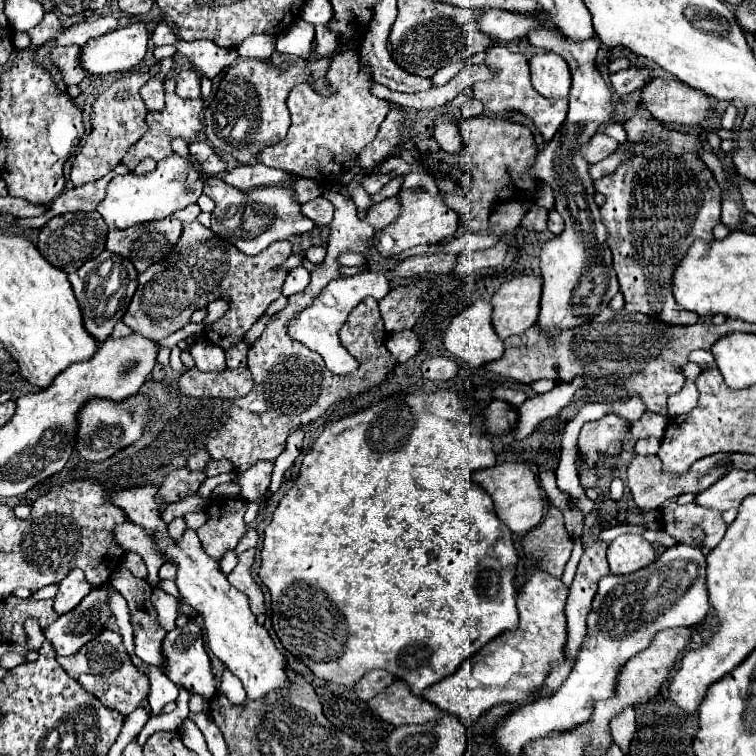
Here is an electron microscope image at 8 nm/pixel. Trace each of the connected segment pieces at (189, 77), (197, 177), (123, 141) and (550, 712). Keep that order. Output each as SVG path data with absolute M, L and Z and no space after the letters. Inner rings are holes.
M195 69L177 75L177 95L183 99L201 99L201 77Z
M195 141L189 145L189 163L187 159L173 153L171 157L157 163L157 169L147 175L115 175L105 191L103 201L97 205L97 211L105 219L107 225L117 229L127 229L145 221L159 221L173 215L179 209L195 203L201 195L201 187L205 185L201 177L215 177L227 171L227 161L207 143Z
M137 71L129 77L123 77L119 81L115 81L93 105L93 115L91 115L91 123L93 123L93 131L87 137L85 145L81 147L81 151L77 153L73 167L71 167L71 183L73 185L85 185L89 181L97 181L103 175L107 175L109 171L113 171L121 159L125 157L127 149L137 143L143 133L147 131L147 123L145 123L145 115L147 115L147 107L143 105L143 99L139 95L139 89L149 81L149 73ZM123 91L127 93L125 99L115 99L115 95Z
M673 545L655 563L639 569L635 575L607 575L599 581L599 591L593 599L593 609L587 617L587 637L577 653L577 663L567 681L549 699L537 699L513 711L495 729L493 739L505 755L521 755L523 747L539 737L569 731L591 719L591 709L597 699L607 699L615 691L617 673L625 661L647 649L651 639L671 627L695 627L707 611L709 601L703 601L703 567L705 557L699 547Z

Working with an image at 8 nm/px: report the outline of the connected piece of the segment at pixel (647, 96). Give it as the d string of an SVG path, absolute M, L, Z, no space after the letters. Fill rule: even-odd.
M651 79L639 93L641 105L661 123L697 125L707 119L711 99L679 79Z

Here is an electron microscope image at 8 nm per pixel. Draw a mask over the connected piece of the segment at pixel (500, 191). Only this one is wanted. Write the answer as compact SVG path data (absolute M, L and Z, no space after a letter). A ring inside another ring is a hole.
M481 115L481 117L473 117L473 119L463 119L463 123L461 123L461 137L463 137L463 151L461 151L461 153L445 153L445 151L437 151L437 153L419 153L417 161L419 161L427 171L431 171L431 175L449 177L449 179L453 179L453 181L459 185L457 191L453 191L453 193L441 191L441 195L443 195L445 205L451 207L451 209L459 215L459 219L463 221L463 225L469 227L469 231L473 231L473 233L483 233L483 231L487 231L487 229L489 229L489 215L493 213L495 205L497 205L499 201L503 201L503 199L505 199L505 201L519 201L519 203L535 203L537 191L539 191L541 183L539 183L539 179L537 179L535 175L529 173L529 169L531 169L531 165L535 165L535 159L537 159L537 153L539 153L539 151L537 151L537 145L535 145L535 137L533 137L533 133L531 133L531 129L529 129L527 125L519 125L519 123L515 123L515 121L497 119L497 117L483 117L483 115Z

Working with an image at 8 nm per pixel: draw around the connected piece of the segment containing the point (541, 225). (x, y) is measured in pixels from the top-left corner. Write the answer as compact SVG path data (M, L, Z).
M533 205L533 207L527 212L527 215L523 217L521 225L527 227L527 229L533 229L533 231L545 231L547 229L547 215L549 211L543 209L543 207Z

